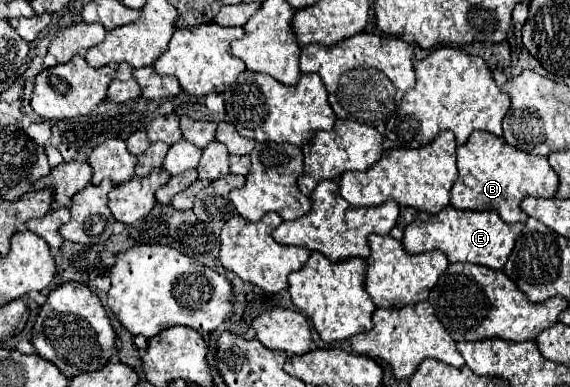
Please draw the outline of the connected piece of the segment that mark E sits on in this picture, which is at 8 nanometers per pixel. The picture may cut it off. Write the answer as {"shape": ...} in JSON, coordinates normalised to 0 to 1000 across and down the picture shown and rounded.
{"shape":[[[782,535],[765,556],[733,550],[723,581],[709,597],[705,633],[719,659],[768,643],[789,680],[839,680],[860,695],[881,695],[916,587],[916,576],[884,576],[867,545],[804,545]]]}

